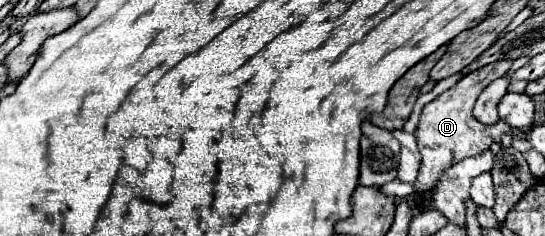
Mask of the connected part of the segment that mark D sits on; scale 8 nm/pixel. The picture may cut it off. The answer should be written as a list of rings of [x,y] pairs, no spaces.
[[[499,60],[495,64],[487,64],[485,68],[469,72],[453,88],[445,90],[433,102],[425,104],[425,108],[421,112],[421,118],[419,118],[417,132],[415,132],[417,144],[419,144],[419,152],[421,152],[421,168],[419,168],[417,180],[413,182],[413,186],[415,186],[413,206],[419,206],[419,210],[427,210],[429,208],[431,190],[437,184],[437,178],[441,178],[441,174],[445,174],[445,170],[449,166],[457,164],[459,160],[463,160],[467,156],[475,156],[475,154],[487,150],[493,142],[499,142],[503,134],[513,134],[513,128],[507,122],[499,120],[499,122],[487,126],[487,124],[481,124],[473,116],[473,106],[475,106],[475,100],[481,94],[481,90],[491,80],[505,76],[509,66],[511,66],[511,62]]]

